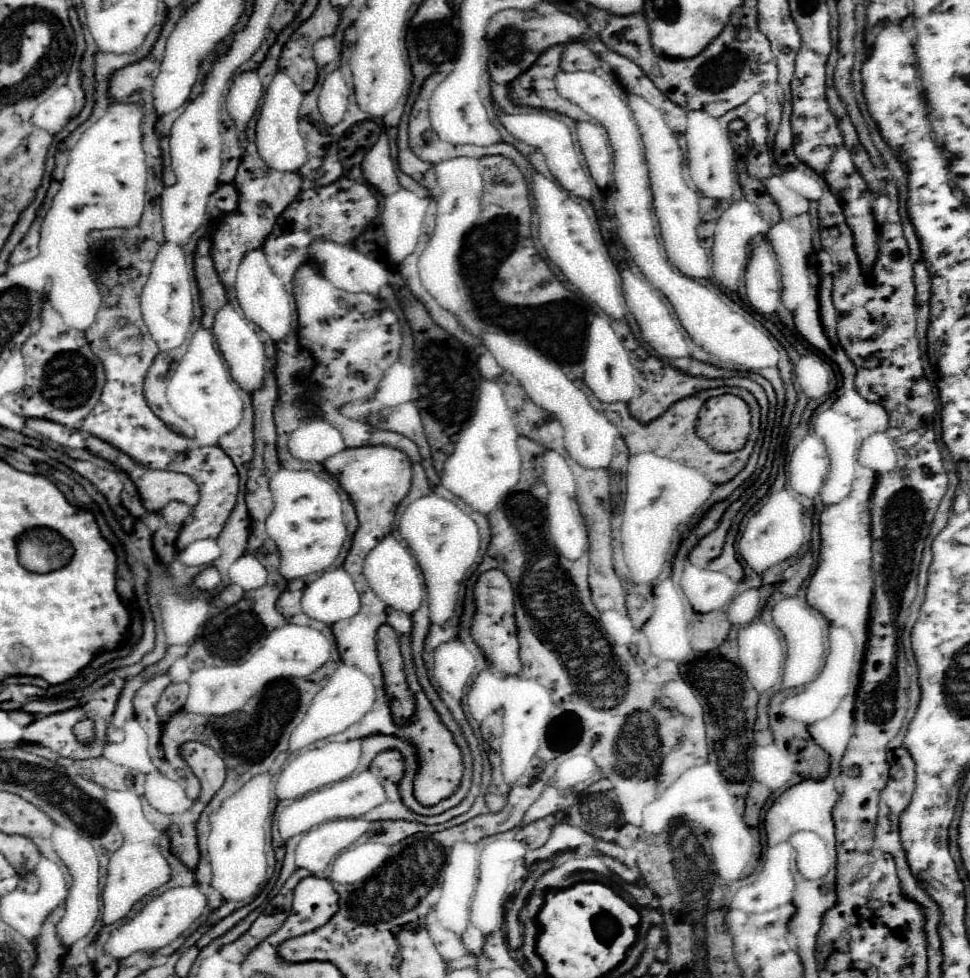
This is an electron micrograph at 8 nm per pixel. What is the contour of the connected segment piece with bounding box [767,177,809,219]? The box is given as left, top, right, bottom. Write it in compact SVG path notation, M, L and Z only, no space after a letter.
M771 177L769 183L767 183L767 191L773 195L773 199L777 201L781 213L785 219L791 219L791 217L799 217L799 215L805 215L807 209L809 209L809 201L803 199L801 195L793 193L791 189L783 187L781 179L779 177Z

